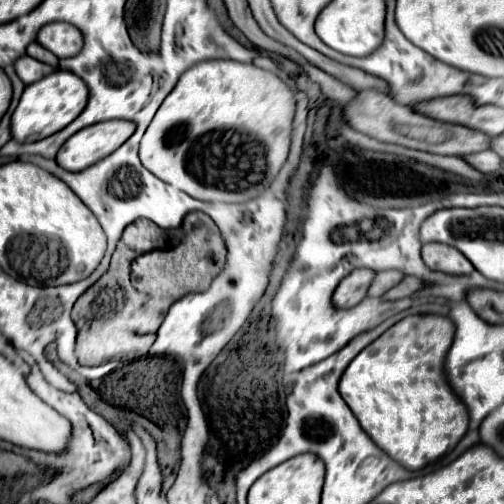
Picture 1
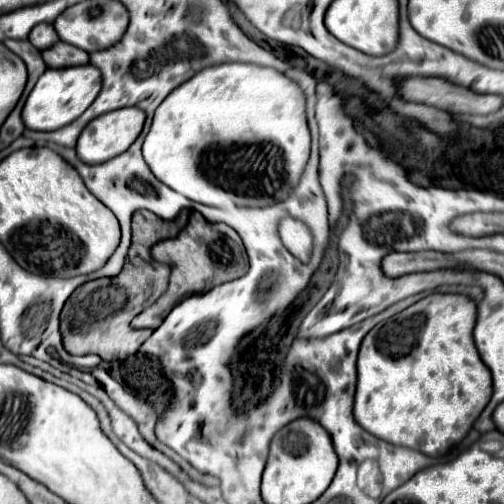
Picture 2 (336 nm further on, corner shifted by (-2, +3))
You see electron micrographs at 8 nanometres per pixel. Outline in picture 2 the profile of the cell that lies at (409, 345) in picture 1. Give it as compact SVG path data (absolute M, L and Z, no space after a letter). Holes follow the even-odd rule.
M429 294L397 316L375 326L363 340L357 360L357 394L353 416L369 434L397 446L441 456L459 444L491 398L493 380L489 368L473 344L477 306L459 294Z

